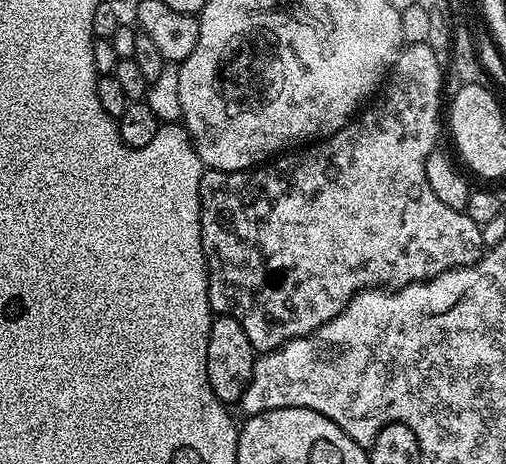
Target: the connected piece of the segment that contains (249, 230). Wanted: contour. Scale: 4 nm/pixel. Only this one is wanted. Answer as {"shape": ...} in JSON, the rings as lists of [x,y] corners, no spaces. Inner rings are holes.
{"shape":[[[431,42],[410,43],[400,48],[400,56],[388,72],[378,94],[340,130],[311,145],[301,146],[291,153],[279,157],[247,171],[205,170],[200,182],[200,232],[204,246],[204,259],[208,263],[208,300],[216,315],[229,315],[246,329],[250,345],[258,353],[273,351],[289,343],[291,339],[300,339],[316,331],[326,321],[338,317],[347,303],[359,291],[369,289],[395,289],[411,283],[422,283],[433,279],[455,267],[468,267],[480,260],[485,250],[480,232],[481,224],[475,223],[464,211],[450,209],[442,205],[434,192],[430,190],[430,181],[426,181],[426,157],[437,150],[440,139],[440,90],[444,87],[444,71],[440,68],[440,59],[432,48]]]}

